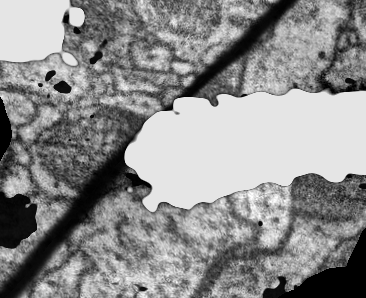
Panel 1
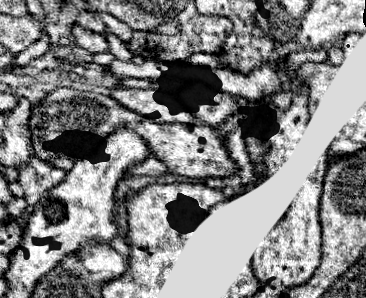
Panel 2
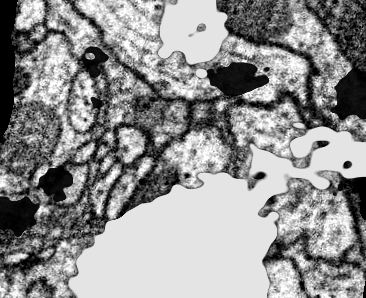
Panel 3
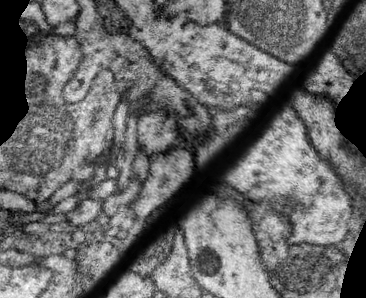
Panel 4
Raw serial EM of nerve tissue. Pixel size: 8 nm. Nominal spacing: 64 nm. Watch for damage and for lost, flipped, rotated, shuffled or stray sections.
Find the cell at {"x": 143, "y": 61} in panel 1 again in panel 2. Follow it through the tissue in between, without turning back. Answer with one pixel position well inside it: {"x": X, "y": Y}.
{"x": 87, "y": 40}

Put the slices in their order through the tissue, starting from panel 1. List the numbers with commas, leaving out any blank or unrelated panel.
1, 3, 4, 2

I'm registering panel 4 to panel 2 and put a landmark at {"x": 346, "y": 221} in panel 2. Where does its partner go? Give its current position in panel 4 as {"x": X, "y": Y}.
{"x": 299, "y": 32}

